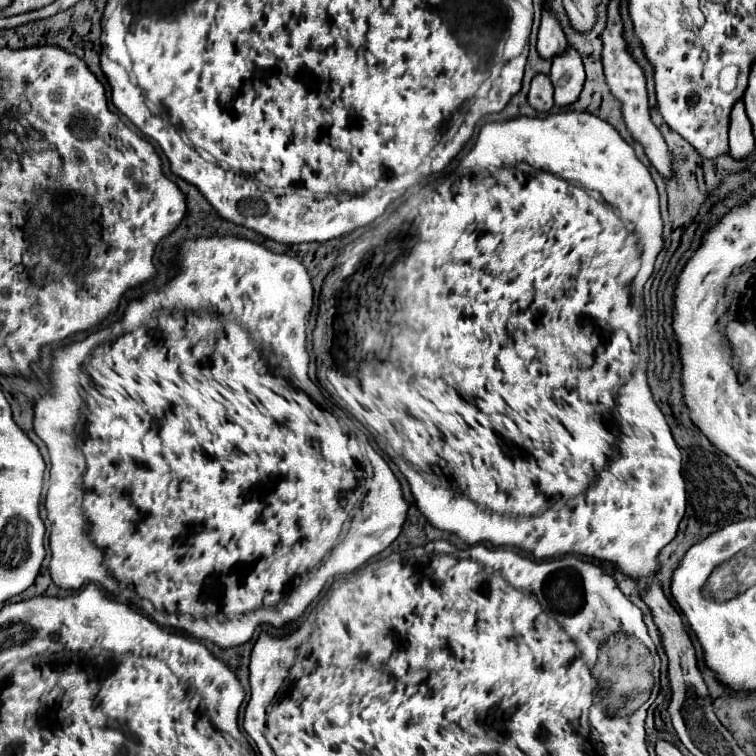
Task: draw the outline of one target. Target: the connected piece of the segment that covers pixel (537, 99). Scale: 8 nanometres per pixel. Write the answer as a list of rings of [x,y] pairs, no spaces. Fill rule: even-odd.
[[[538,74],[534,80],[532,80],[532,88],[530,88],[530,94],[528,94],[528,102],[534,110],[538,112],[548,112],[552,110],[554,106],[554,100],[552,100],[552,94],[554,94],[554,88],[550,84],[550,78],[544,76],[544,74]]]

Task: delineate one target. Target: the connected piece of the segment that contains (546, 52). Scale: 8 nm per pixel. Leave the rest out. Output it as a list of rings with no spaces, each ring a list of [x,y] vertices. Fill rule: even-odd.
[[[544,6],[544,14],[542,14],[542,24],[540,24],[540,32],[538,32],[538,54],[544,60],[552,60],[554,56],[560,56],[566,50],[566,38],[564,32],[558,24],[558,20],[548,12],[548,8]]]

